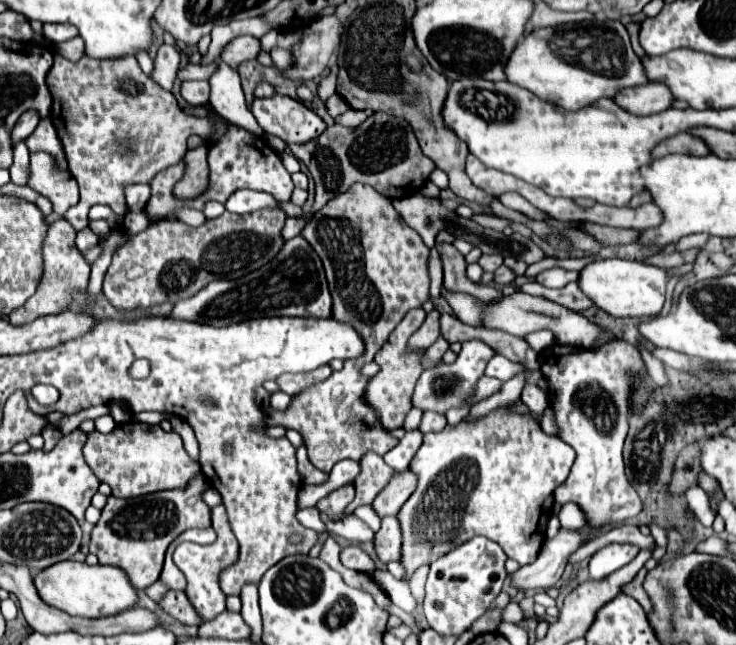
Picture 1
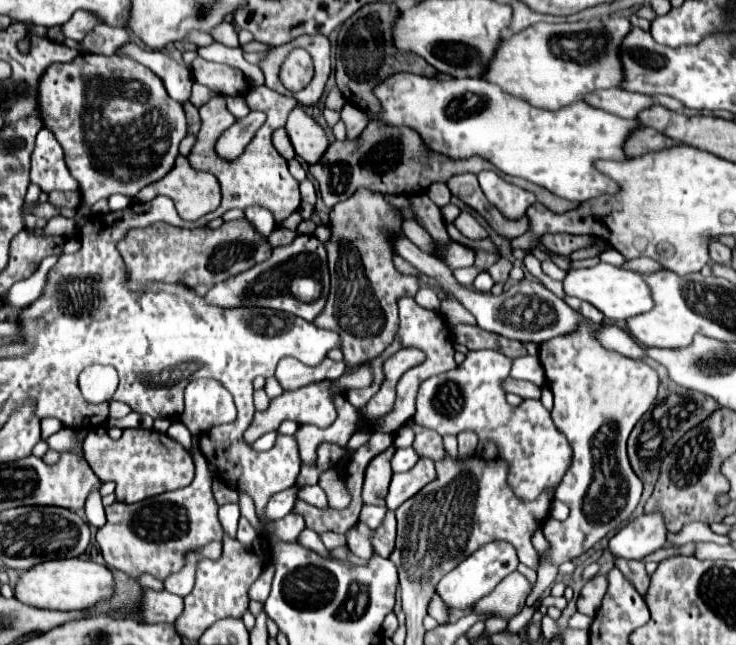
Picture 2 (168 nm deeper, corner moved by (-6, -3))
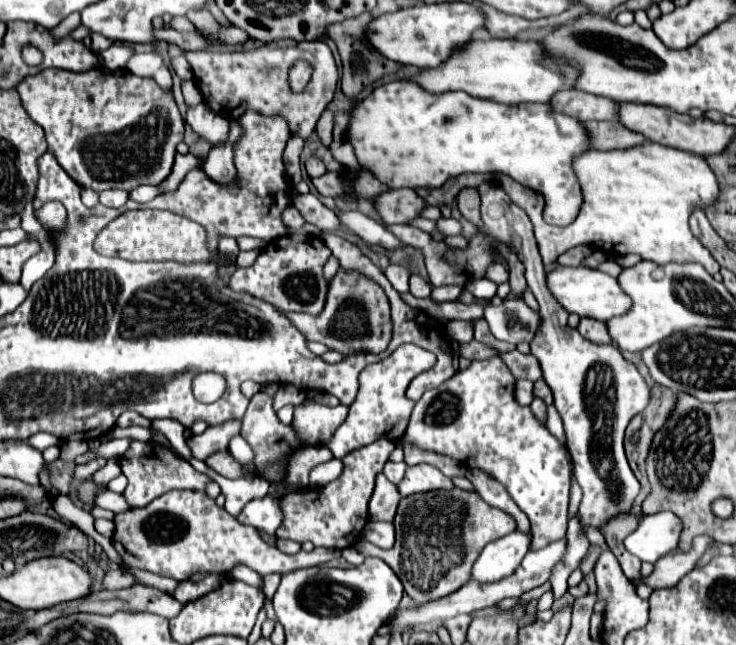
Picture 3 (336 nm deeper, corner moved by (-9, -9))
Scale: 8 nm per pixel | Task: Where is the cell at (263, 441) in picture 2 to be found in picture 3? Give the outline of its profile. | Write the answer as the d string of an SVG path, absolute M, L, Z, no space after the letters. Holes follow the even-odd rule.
M232 436L232 440L230 440L230 452L232 452L232 456L236 458L236 460L240 460L240 462L252 462L252 458L254 458L254 454L252 454L252 448L248 446L248 442L246 440L242 440L240 436Z

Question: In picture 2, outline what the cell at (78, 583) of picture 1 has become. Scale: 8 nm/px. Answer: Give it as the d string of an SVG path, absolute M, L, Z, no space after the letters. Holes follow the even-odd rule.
M65 558L65 560L49 560L37 564L35 568L23 572L15 586L15 598L23 604L43 608L43 610L91 610L97 602L109 600L115 594L115 578L113 572L97 564L93 560L81 558Z

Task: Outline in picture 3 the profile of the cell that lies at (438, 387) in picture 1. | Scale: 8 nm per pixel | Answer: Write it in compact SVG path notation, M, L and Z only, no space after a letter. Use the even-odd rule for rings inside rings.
M500 356L488 360L474 360L470 368L460 370L442 386L432 388L422 394L416 402L408 428L404 434L406 440L398 440L396 446L402 448L404 444L414 446L424 452L434 452L448 456L460 462L468 470L480 470L498 480L510 498L518 504L518 508L530 518L532 524L532 546L530 550L540 550L550 542L566 536L568 524L568 500L570 500L570 464L566 460L566 452L560 442L548 432L544 424L540 424L528 406L520 406L514 400L514 384L516 378L502 362Z

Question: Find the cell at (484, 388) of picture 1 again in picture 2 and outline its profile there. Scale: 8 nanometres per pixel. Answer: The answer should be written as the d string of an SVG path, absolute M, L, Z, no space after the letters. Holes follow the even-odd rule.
M513 378L503 380L501 388L503 388L505 392L513 392L513 394L517 394L517 396L521 396L521 398L539 398L539 396L541 396L539 386L535 386L535 384L531 384L531 382L513 380Z

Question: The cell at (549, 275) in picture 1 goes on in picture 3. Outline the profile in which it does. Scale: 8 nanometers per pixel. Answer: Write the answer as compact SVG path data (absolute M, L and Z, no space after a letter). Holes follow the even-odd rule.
M642 144L630 150L586 150L574 158L574 174L584 188L584 202L576 220L566 226L548 226L542 218L544 196L530 192L528 186L522 186L510 180L506 174L498 174L502 188L514 204L518 204L534 224L534 234L538 240L538 250L544 260L544 266L552 266L560 254L578 246L590 244L602 252L640 254L644 260L656 264L668 262L698 262L706 268L708 274L720 270L718 262L712 260L712 254L692 236L688 228L688 218L694 206L708 208L716 202L718 184L714 172L708 168L702 156L668 148L662 144Z

